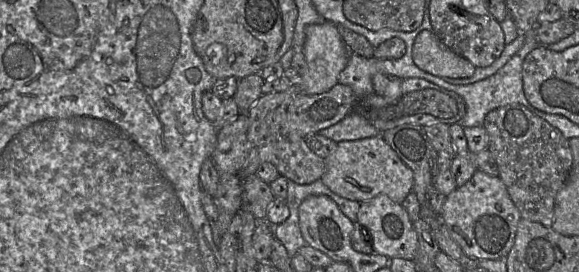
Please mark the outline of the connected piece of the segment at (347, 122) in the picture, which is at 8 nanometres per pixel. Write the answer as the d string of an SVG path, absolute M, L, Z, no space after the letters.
M354 110L338 123L318 132L324 137L335 142L360 140L382 135L360 110Z

